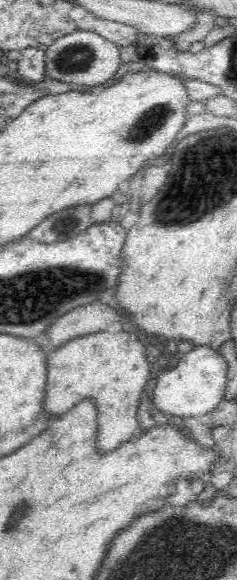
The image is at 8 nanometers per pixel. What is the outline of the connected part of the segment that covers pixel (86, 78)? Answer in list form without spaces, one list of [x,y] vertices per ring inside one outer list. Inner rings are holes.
[[[78,30],[72,34],[60,36],[46,50],[47,77],[60,79],[68,84],[78,84],[78,86],[104,84],[114,78],[118,66],[122,63],[119,49],[118,45],[91,30]]]

